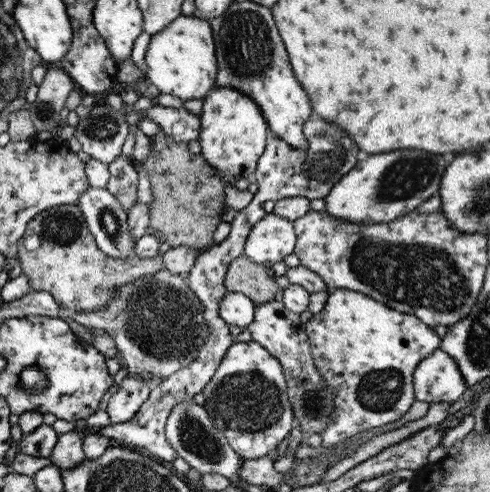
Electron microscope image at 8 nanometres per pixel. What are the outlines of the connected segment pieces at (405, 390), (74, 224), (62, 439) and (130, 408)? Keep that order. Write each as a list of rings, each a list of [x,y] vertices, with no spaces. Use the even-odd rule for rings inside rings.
[[[345,289],[328,293],[325,308],[305,322],[305,332],[311,344],[315,370],[327,386],[335,388],[334,416],[319,432],[324,447],[337,446],[358,432],[401,419],[416,400],[413,385],[416,367],[428,355],[439,350],[441,342],[434,328],[416,316],[397,312],[360,292]]]
[[[64,204],[39,212],[27,226],[17,252],[22,273],[34,291],[46,291],[66,312],[100,311],[118,288],[164,269],[161,255],[114,259],[98,248],[77,204]]]
[[[73,429],[64,434],[58,434],[57,443],[52,451],[50,458],[53,460],[55,467],[60,470],[73,469],[86,459],[83,451],[83,438]]]
[[[127,376],[116,393],[112,394],[106,413],[110,417],[110,422],[121,423],[131,420],[138,410],[147,402],[151,393],[151,387],[138,377]]]

